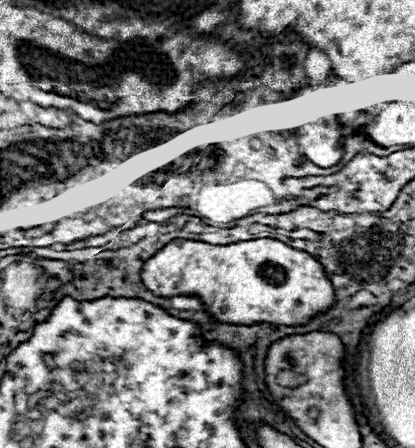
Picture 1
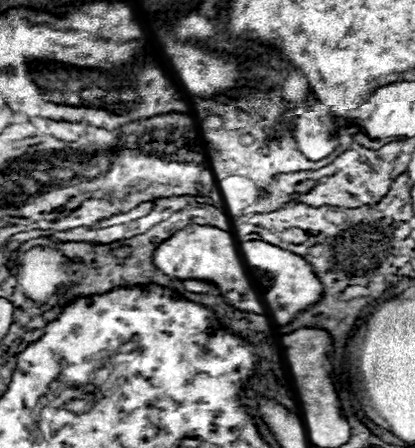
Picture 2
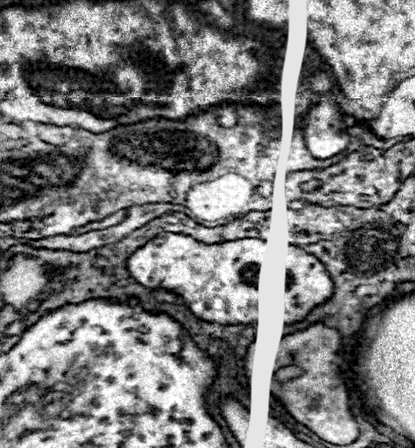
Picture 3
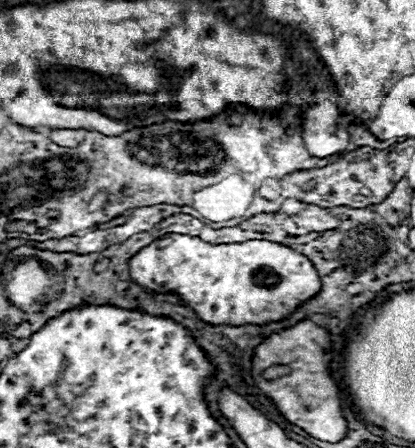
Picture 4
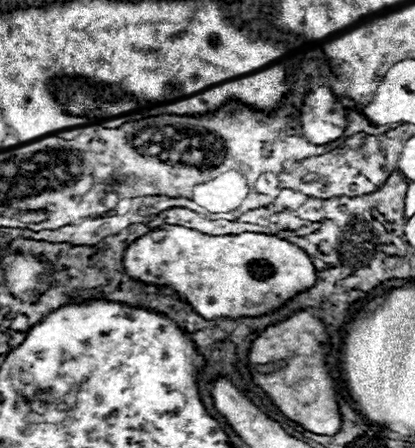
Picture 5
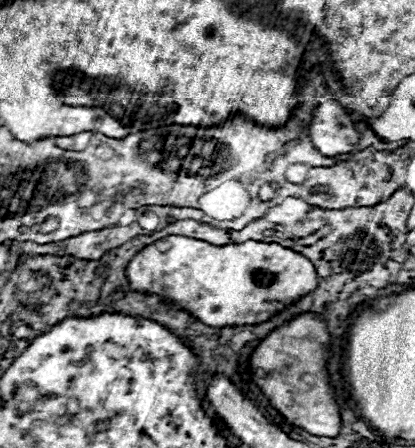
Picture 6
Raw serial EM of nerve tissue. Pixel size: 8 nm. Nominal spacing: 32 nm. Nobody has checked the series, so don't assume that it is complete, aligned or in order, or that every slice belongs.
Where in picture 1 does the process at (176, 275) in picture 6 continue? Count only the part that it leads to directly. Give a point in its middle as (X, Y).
(255, 280)

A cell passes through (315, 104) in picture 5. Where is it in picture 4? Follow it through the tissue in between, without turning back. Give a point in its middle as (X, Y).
(323, 136)

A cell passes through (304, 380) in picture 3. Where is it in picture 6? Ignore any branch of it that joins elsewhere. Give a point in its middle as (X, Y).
(294, 357)

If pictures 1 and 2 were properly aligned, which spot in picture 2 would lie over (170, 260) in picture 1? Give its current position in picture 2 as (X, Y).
(185, 244)

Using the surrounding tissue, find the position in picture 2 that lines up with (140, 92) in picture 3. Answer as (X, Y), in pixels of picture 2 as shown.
(161, 88)

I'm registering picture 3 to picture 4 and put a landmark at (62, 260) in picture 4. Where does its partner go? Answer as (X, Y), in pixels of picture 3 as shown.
(59, 260)

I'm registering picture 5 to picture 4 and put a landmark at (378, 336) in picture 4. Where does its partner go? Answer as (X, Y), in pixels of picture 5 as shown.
(376, 331)

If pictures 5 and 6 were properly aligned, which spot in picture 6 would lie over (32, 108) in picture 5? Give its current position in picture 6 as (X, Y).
(28, 99)

